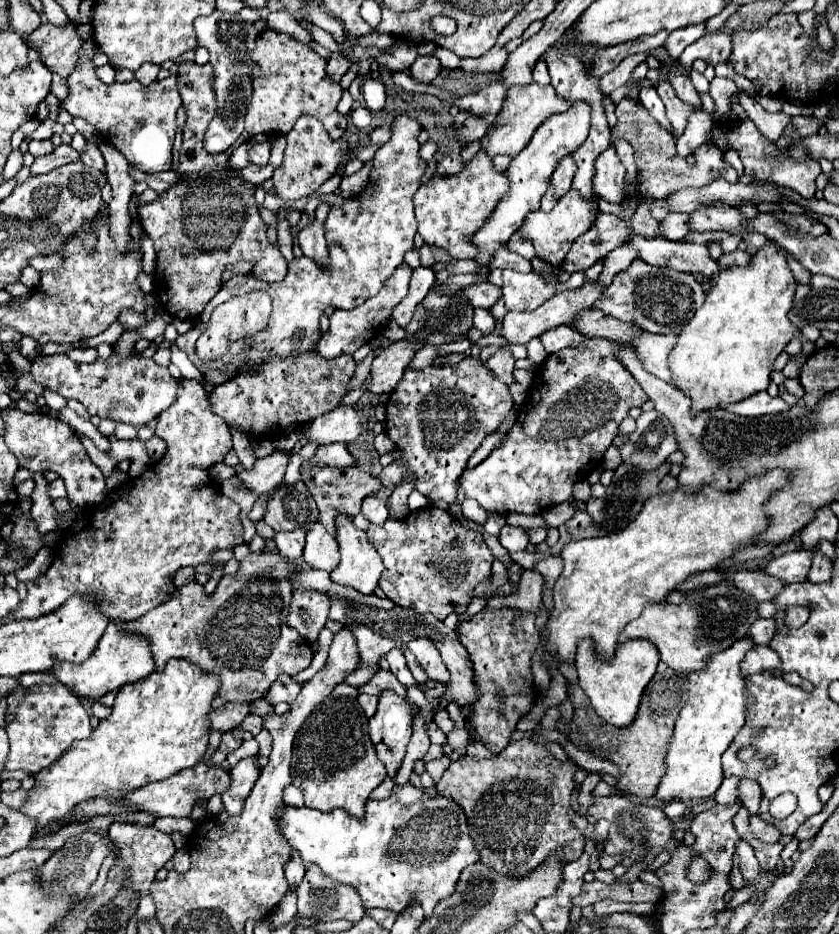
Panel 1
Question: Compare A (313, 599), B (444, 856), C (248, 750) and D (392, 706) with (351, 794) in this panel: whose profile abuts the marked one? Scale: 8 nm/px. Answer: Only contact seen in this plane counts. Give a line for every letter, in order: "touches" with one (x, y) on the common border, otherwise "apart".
A: apart
B: touches (339, 807)
C: apart
D: touches (374, 748)

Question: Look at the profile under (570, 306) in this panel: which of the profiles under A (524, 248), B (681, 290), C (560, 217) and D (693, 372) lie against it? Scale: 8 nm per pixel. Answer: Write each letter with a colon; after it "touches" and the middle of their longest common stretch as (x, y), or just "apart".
A: apart
B: touches (601, 299)
C: apart
D: apart

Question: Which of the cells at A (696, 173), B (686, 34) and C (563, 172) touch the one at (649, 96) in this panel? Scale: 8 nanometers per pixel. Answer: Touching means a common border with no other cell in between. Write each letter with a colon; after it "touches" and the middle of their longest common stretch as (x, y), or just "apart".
A: touches (653, 116)
B: apart
C: apart

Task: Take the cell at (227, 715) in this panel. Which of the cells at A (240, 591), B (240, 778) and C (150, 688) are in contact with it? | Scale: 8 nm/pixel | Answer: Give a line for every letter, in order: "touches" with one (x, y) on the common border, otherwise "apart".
A: touches (238, 702)
B: apart
C: touches (209, 720)

